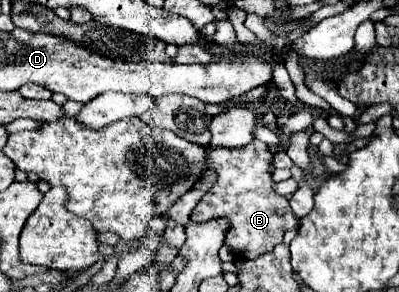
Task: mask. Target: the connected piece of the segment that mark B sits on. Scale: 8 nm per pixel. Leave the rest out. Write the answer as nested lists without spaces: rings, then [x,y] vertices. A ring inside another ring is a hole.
[[[254,139],[246,147],[238,149],[210,145],[202,147],[206,151],[206,167],[202,167],[202,175],[194,179],[194,185],[198,185],[208,171],[216,173],[216,181],[192,209],[192,221],[202,223],[218,217],[228,217],[232,221],[232,227],[228,229],[224,243],[240,259],[256,259],[264,253],[270,253],[278,243],[282,243],[286,231],[298,229],[298,217],[294,217],[286,197],[274,191],[274,181],[270,175],[272,153],[268,151],[266,143]]]

